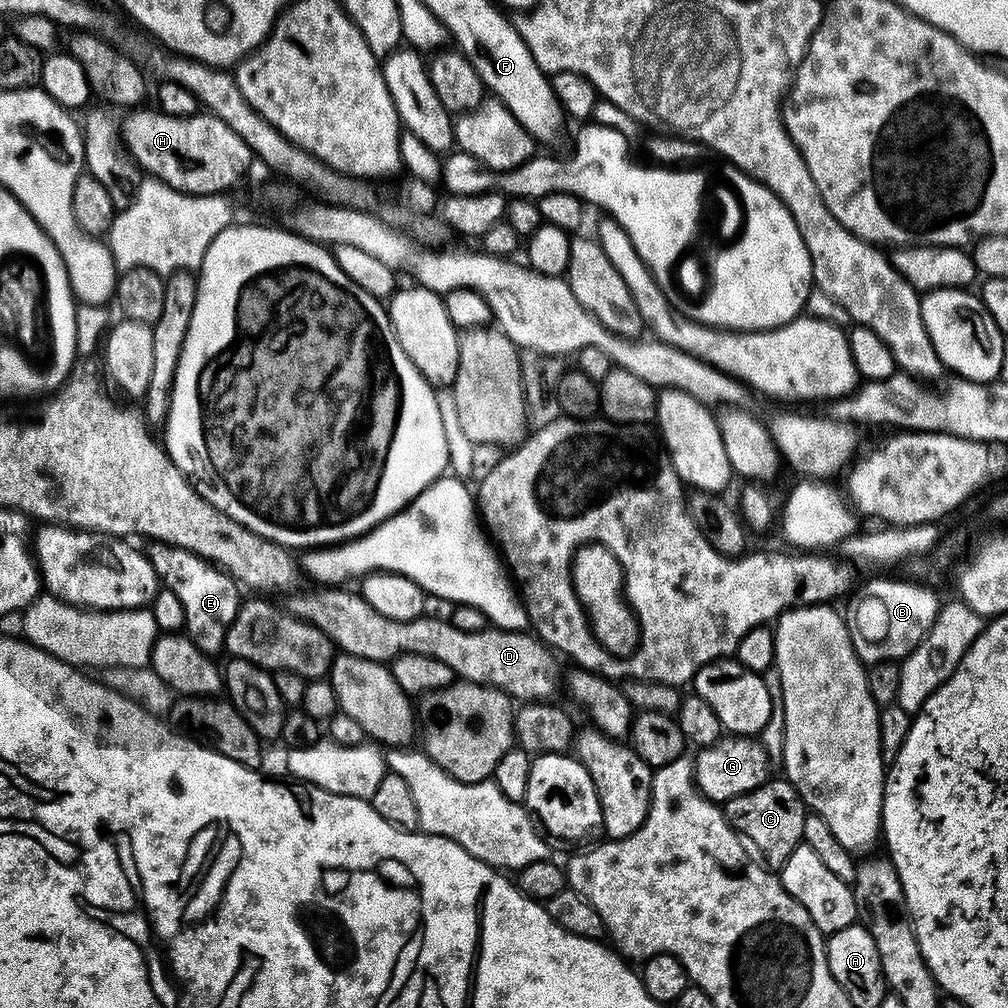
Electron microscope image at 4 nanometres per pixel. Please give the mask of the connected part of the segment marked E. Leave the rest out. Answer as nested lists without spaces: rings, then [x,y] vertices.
[[[152,542],[147,546],[148,561],[160,576],[163,587],[178,594],[178,602],[182,602],[186,610],[184,628],[187,637],[205,654],[221,651],[230,622],[234,622],[242,603],[241,589],[236,581],[224,569],[217,568],[209,560],[203,560],[198,554],[185,548],[175,548],[173,544],[159,542]]]

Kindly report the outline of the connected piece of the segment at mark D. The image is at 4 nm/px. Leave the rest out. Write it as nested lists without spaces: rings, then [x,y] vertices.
[[[320,586],[317,592],[300,592],[296,590],[287,597],[286,610],[291,616],[297,616],[302,622],[313,624],[326,638],[332,640],[333,645],[341,653],[367,660],[392,662],[398,656],[408,654],[426,655],[427,658],[437,659],[455,673],[461,681],[470,684],[487,684],[500,688],[513,698],[524,702],[544,702],[556,692],[556,660],[557,657],[546,647],[543,640],[527,631],[505,632],[503,630],[485,630],[483,632],[467,632],[458,630],[447,619],[435,620],[431,614],[414,618],[410,622],[394,622],[394,618],[386,618],[378,614],[366,598],[362,598],[359,591],[347,592],[344,586]]]

